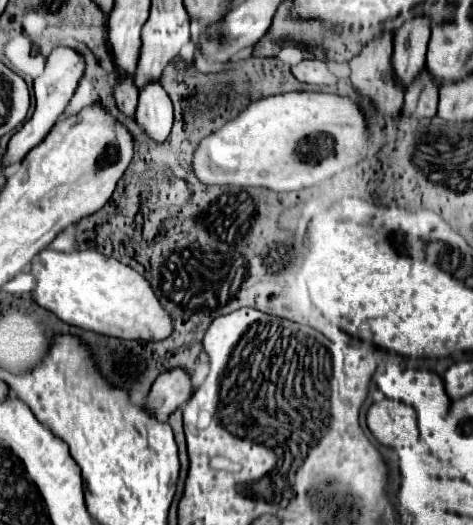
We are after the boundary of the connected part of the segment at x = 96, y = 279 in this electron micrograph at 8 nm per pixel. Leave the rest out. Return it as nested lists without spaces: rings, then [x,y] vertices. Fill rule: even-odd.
[[[45,249],[31,273],[37,279],[35,303],[53,311],[61,321],[127,341],[163,341],[173,333],[171,315],[159,305],[151,283],[135,269],[97,251],[57,253]]]

